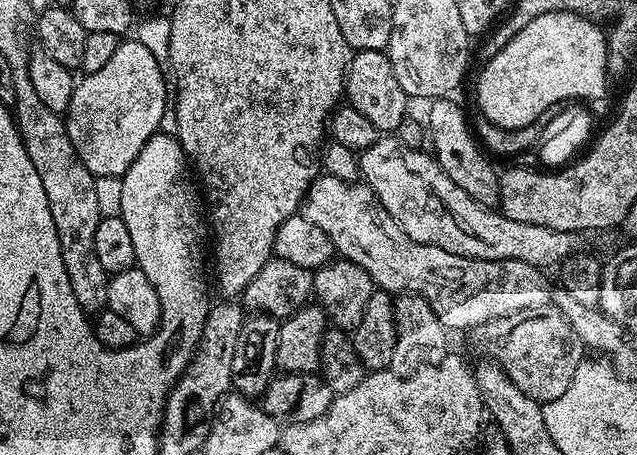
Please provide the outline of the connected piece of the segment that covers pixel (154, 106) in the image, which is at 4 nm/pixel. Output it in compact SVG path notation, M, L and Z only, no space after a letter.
M125 38L101 69L82 75L74 83L64 117L65 129L83 166L87 166L95 178L124 176L139 150L143 150L151 137L158 135L160 119L167 107L161 66L163 68L162 61L138 39Z

